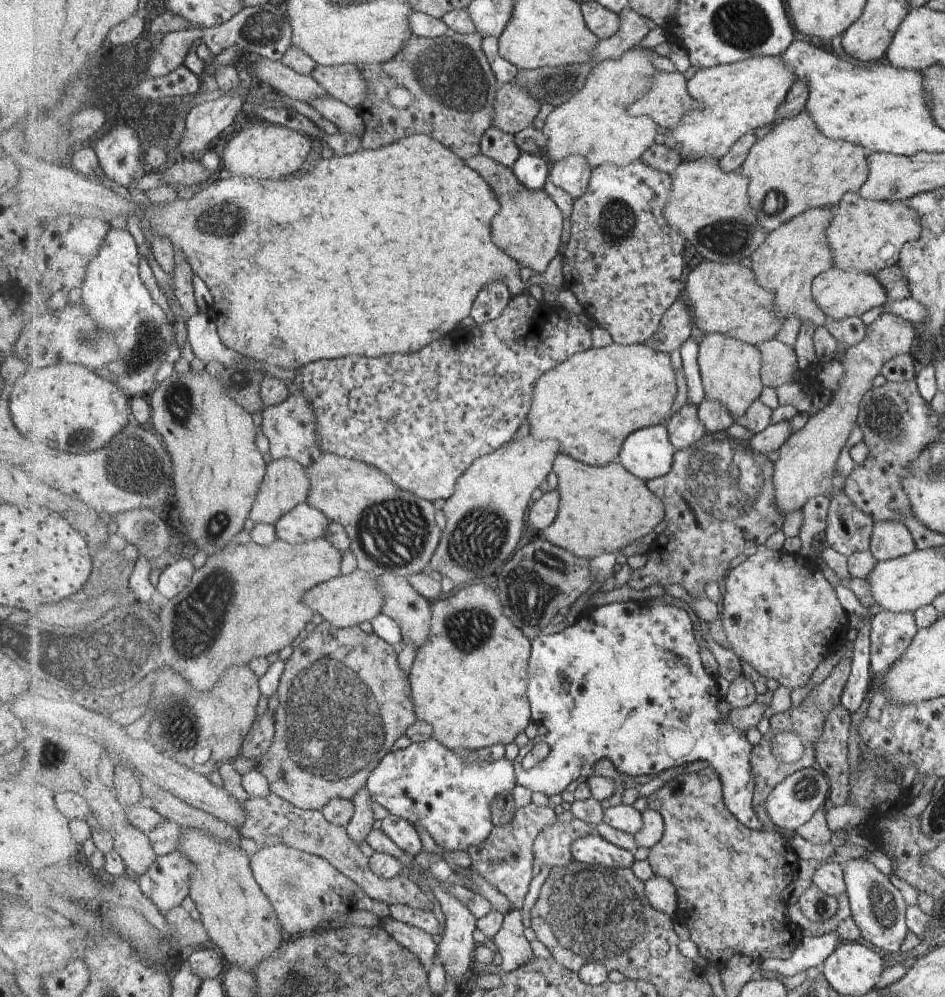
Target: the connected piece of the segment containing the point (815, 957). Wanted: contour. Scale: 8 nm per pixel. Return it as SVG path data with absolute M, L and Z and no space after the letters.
M836 931L828 934L816 937L811 932L805 934L803 937L802 945L794 950L793 956L788 959L776 960L772 962L772 968L777 971L780 975L784 976L795 976L799 972L809 970L809 968L821 968L823 963L835 952L835 949L839 946L840 934Z

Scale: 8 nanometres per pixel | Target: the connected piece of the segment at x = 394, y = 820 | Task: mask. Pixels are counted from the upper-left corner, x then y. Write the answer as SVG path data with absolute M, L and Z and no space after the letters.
M389 814L382 820L380 826L385 834L390 836L395 844L398 844L407 854L415 857L423 848L419 832L415 830L415 826L409 820Z

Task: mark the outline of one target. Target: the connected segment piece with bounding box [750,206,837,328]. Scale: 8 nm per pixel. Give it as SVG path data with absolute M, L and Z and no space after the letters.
M837 206L808 208L771 232L768 240L750 258L758 283L776 292L780 317L785 319L794 313L799 320L810 321L815 328L826 327L828 316L815 300L812 286L820 274L835 266L836 252L829 242L828 228L836 214Z

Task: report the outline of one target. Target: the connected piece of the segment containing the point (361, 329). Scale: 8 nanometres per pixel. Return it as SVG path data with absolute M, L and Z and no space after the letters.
M417 133L410 137L402 138L399 142L382 147L381 150L363 149L350 155L334 155L329 159L317 161L315 168L301 178L291 181L284 179L258 179L245 177L243 182L249 182L247 190L239 194L227 194L229 205L243 208L247 214L241 218L223 218L223 232L215 236L231 236L241 232L239 224L243 222L246 227L246 239L243 242L229 242L225 252L221 248L219 256L209 252L207 260L201 260L197 268L193 262L195 274L203 279L213 296L215 324L225 346L237 350L245 357L262 361L268 365L283 367L285 369L301 369L309 363L323 359L331 360L341 357L360 358L361 356L385 356L385 354L409 354L419 352L427 344L441 340L447 334L459 332L459 324L470 316L474 302L484 286L492 282L504 281L509 287L513 297L525 292L525 281L521 280L521 264L517 259L507 254L498 247L492 239L492 222L502 209L500 198L487 179L477 172L472 166L450 149L448 145L441 144L436 138L425 133Z

